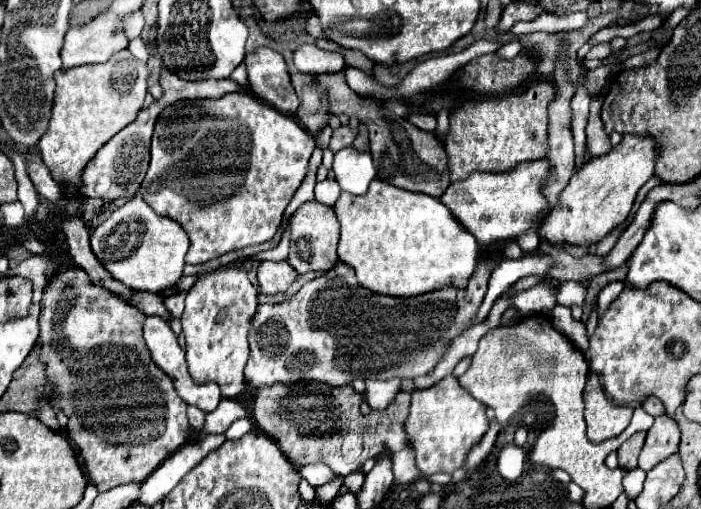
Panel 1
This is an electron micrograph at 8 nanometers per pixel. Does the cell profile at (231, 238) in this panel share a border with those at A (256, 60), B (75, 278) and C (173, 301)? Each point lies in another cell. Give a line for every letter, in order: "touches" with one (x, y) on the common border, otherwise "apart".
A: touches (270, 105)
B: apart
C: apart

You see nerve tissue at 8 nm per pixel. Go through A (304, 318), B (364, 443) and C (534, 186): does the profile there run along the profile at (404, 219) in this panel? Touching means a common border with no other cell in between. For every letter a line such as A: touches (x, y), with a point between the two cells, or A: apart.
A: touches (405, 296)
B: apart
C: touches (462, 225)

